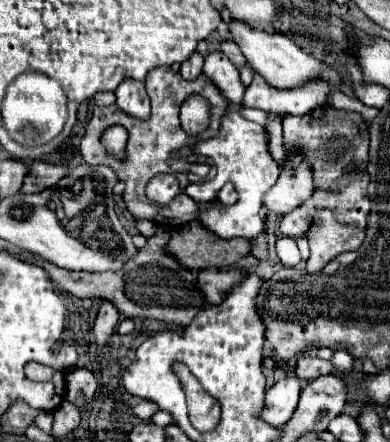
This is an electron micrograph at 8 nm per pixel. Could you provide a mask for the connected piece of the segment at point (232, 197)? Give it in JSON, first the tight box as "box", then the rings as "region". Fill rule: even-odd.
{"box":[216,182,238,204],"region":[[[228,182],[218,193],[218,202],[216,204],[236,204],[238,193],[232,183]]]}

